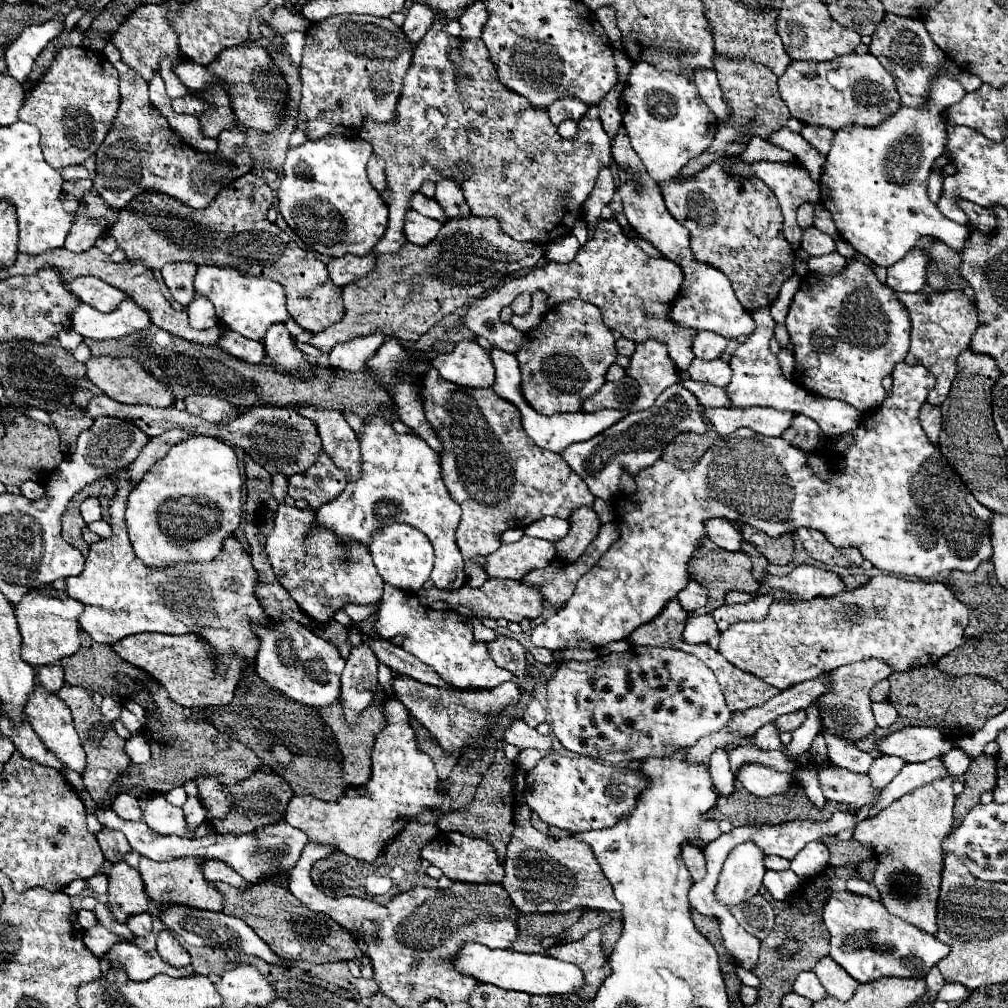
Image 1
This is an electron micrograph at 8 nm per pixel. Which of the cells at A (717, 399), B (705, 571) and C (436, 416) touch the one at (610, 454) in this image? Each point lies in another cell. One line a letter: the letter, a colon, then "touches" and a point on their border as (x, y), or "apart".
A: touches (692, 393)
B: apart
C: touches (577, 474)

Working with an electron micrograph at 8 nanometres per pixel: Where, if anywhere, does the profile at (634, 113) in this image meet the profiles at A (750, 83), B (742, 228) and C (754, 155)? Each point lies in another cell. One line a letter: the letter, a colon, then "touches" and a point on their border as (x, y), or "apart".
A: touches (701, 153)
B: touches (667, 180)
C: apart

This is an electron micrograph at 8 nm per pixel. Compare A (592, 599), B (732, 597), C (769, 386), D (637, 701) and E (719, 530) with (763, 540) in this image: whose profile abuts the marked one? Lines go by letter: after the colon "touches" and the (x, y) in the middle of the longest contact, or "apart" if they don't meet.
A: touches (766, 533)
B: apart
C: apart
D: apart
E: touches (741, 534)

